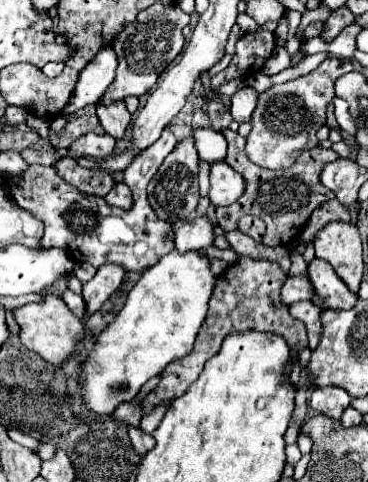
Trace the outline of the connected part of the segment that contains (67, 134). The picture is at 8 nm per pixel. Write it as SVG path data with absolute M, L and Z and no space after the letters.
M91 104L91 106L85 106L81 108L79 112L75 114L69 114L69 124L65 126L65 130L61 134L51 134L51 144L59 150L59 152L65 152L71 148L71 144L83 136L83 134L89 134L89 132L95 132L95 134L103 134L105 130L101 128L101 122L97 120L97 106Z

